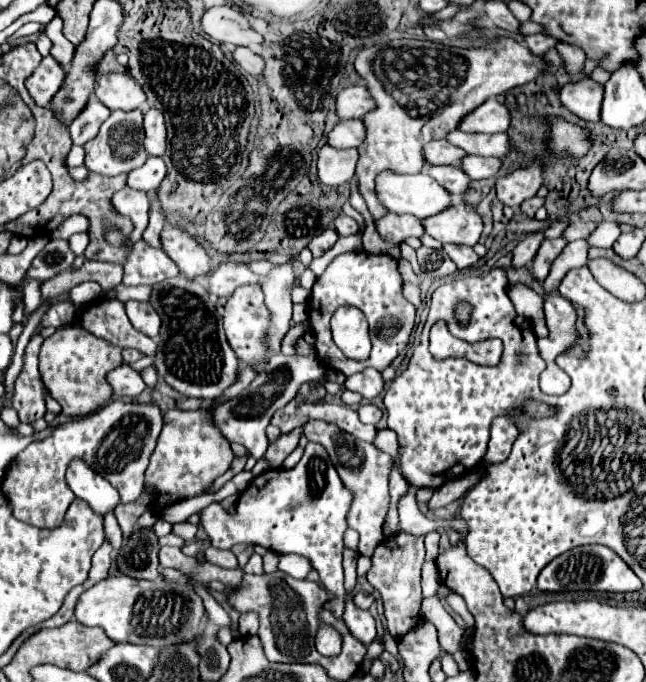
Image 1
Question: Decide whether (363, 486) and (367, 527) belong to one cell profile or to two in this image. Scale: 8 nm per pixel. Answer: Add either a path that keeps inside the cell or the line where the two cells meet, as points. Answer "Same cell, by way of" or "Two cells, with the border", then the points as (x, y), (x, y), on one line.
Same cell, by way of (365, 507)

